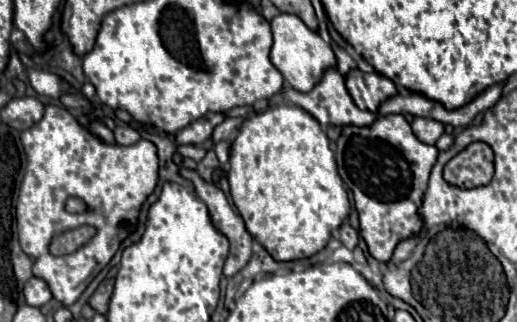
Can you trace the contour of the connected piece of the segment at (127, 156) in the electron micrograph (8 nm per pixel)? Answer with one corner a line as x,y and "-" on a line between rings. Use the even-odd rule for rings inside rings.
45,106
43,118
21,132
27,154
27,168
17,198
17,232
25,254
35,258
33,276
39,276
51,288
55,300
71,306
85,290
95,268
109,264
119,244
127,238
138,220
139,208
155,190
159,180
157,149
149,140
133,146
105,144
79,124
65,108
-
79,196
91,210
85,214
69,214
65,200
-
83,224
95,226
97,236
69,256
51,256
49,242
53,236

